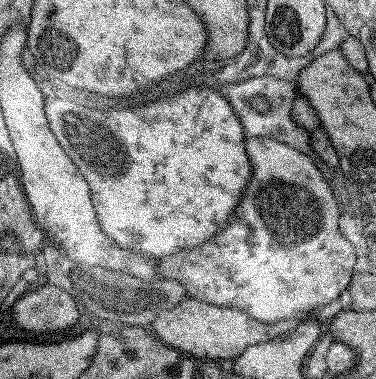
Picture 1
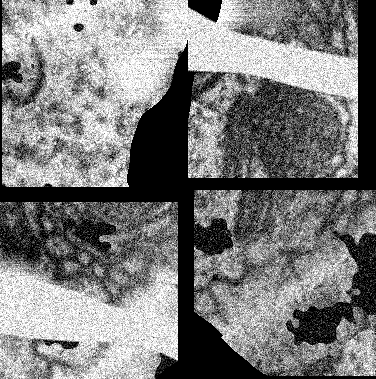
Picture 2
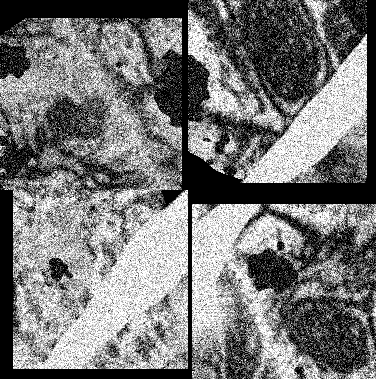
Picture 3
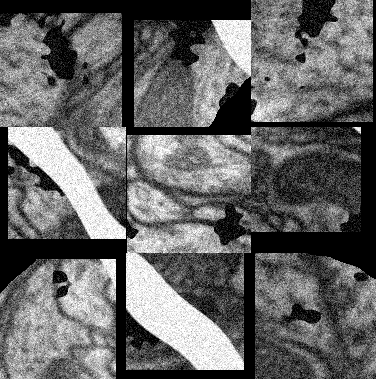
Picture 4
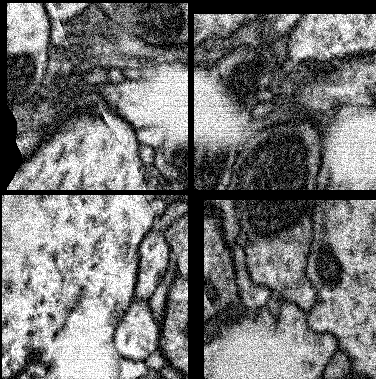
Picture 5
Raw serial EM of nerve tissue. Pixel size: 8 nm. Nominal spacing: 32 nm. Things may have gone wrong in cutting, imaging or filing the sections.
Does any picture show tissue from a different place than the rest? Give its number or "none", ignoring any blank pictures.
1

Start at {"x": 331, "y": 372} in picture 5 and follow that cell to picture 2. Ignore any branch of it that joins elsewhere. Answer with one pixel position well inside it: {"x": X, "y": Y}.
{"x": 203, "y": 302}

